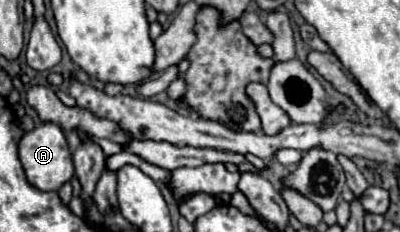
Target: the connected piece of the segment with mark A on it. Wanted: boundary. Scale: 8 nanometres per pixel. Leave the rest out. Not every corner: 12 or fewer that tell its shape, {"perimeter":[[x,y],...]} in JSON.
{"perimeter":[[53,122],[19,142],[27,180],[59,190],[73,176],[69,144]]}

